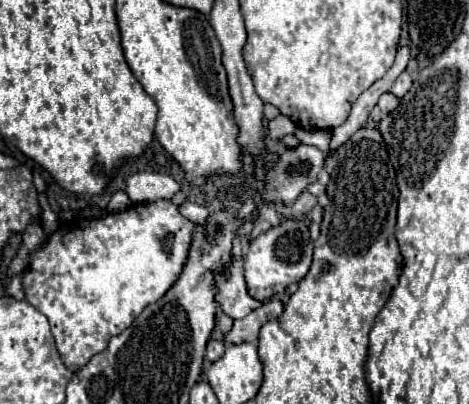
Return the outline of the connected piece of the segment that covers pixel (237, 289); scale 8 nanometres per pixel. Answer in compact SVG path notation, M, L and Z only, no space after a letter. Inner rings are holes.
M245 222L245 226L241 228L239 238L235 240L233 252L235 252L237 260L233 262L231 276L229 278L217 276L217 288L219 288L217 300L221 304L221 310L227 316L231 316L231 318L245 318L251 310L261 306L261 302L253 300L247 294L247 286L245 286L245 280L243 280L243 258L241 258L243 250L241 250L241 240L245 238L245 234L249 234L253 230L251 226L253 226L253 222Z

